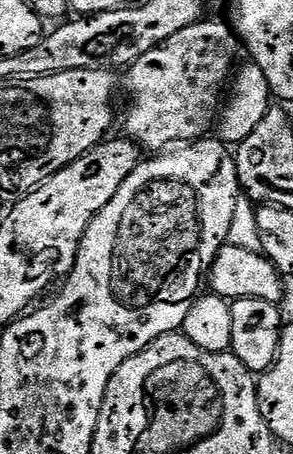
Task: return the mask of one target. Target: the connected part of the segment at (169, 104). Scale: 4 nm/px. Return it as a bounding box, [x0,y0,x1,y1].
[125,18,241,150]

